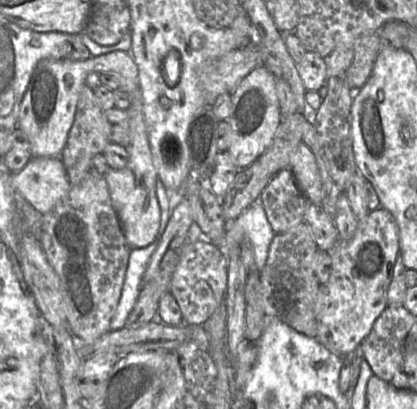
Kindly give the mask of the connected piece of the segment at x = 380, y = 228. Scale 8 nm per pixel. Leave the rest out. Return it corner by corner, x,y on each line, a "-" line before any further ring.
380,207
375,211
369,212
369,214
358,223
357,230
354,236
345,242
341,242
340,239
337,245
328,251
332,259
332,272
328,281
325,284
321,284
319,290
316,295
316,316
318,321
318,333
317,333
317,340
326,347
330,352
344,357
347,356
360,348
361,343
365,340
365,338
370,334
376,320
381,316
383,311
388,306
388,298
387,292
389,285
392,281
393,274
394,274
394,266
397,260
397,257
400,253
400,243
399,243
399,227
394,218
394,216
385,208

